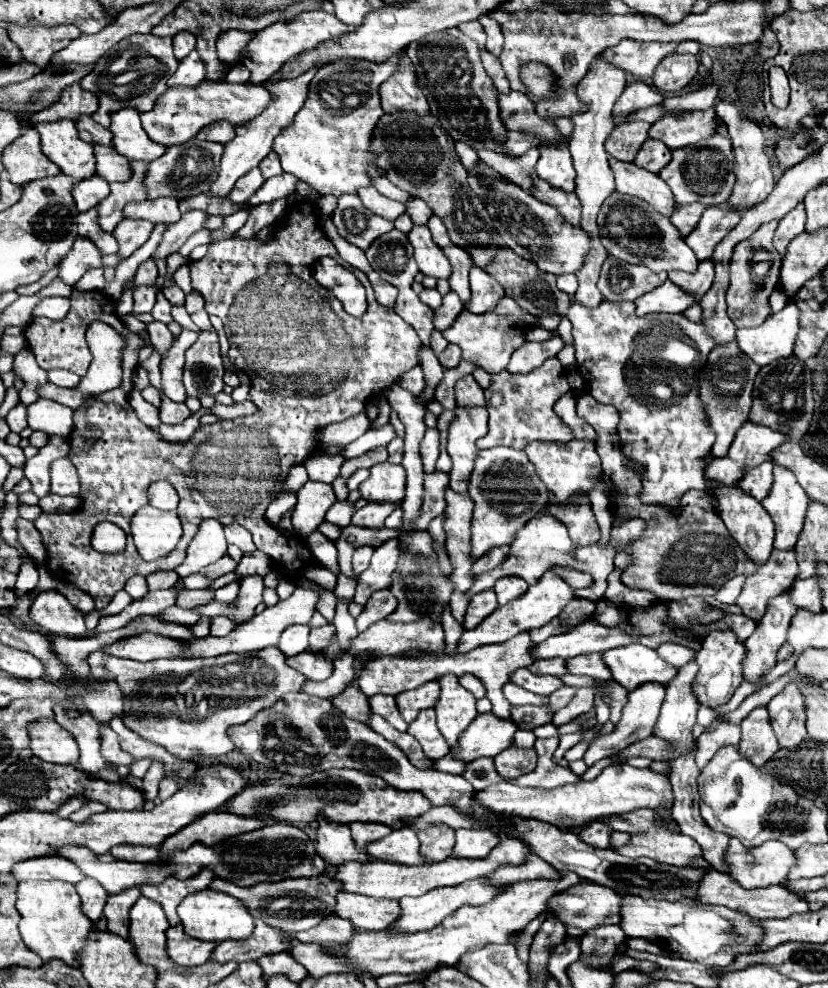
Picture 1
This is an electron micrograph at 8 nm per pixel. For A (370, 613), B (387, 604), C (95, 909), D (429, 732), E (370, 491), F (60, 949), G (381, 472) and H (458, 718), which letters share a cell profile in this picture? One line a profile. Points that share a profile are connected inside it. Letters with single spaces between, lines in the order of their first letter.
A B
C
D
E G
F
H

